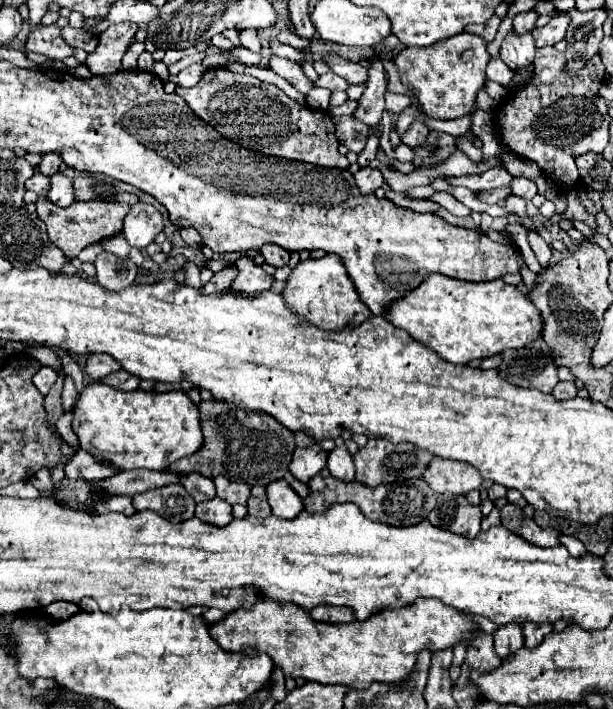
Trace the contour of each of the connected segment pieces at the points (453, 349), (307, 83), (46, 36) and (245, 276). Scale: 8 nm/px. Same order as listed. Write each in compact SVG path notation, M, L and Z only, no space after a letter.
M428 275L406 297L386 305L384 319L450 363L470 363L506 349L520 349L542 333L542 317L534 303L518 287L502 279L468 283L446 275Z
M274 55L270 57L268 65L270 65L270 67L272 67L280 77L284 77L292 87L296 87L302 95L308 95L308 93L312 91L314 83L304 75L304 71L302 71L300 65L292 63L292 61L288 61L288 59L274 57Z
M56 25L38 27L36 31L32 31L32 35L28 35L28 41L26 41L26 51L40 53L50 61L62 61L72 55L72 47L64 43L60 29Z
M240 257L236 261L236 269L238 269L238 275L232 281L232 291L252 295L252 293L260 293L264 289L270 289L272 277L266 275L264 269L258 267L250 257Z

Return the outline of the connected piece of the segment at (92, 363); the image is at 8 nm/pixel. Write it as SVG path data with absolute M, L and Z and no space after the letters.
M104 353L90 355L88 361L86 361L86 365L84 365L84 371L86 371L92 379L96 379L96 381L100 381L100 379L104 379L106 375L110 375L110 373L114 373L114 371L120 371L120 369L122 369L120 363L116 363L116 359L112 359L110 355L104 355Z

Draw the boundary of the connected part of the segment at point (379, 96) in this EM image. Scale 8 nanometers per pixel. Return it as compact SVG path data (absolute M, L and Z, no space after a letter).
M370 59L370 79L366 83L366 91L358 101L358 109L354 113L356 119L374 127L380 123L384 113L384 93L386 93L386 77L382 59Z

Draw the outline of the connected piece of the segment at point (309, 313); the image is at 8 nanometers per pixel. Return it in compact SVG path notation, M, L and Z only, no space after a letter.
M324 255L322 259L300 261L292 269L286 281L286 287L282 291L282 297L290 311L300 315L310 325L316 325L328 331L336 331L344 325L360 325L364 319L372 315L370 309L358 297L354 283L344 271L344 265L340 263L338 255Z

